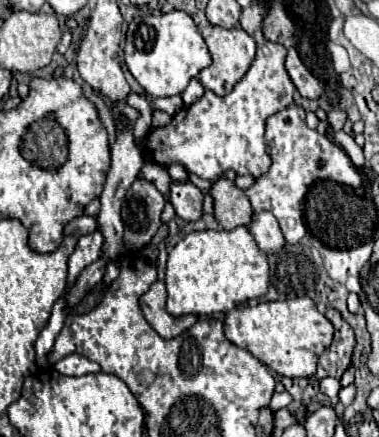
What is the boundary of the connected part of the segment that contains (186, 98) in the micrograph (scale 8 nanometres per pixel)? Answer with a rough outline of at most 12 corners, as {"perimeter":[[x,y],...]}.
{"perimeter":[[191,79],[183,91],[183,103],[191,103],[203,97],[203,85]]}

